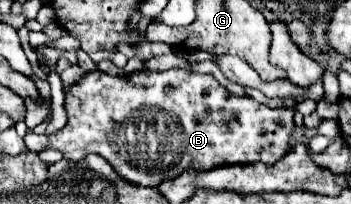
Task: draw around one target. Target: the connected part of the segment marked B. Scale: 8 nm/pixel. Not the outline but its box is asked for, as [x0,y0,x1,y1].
[46,69,294,187]

